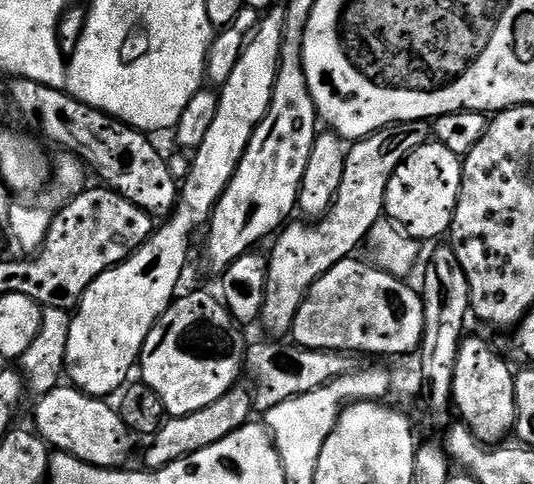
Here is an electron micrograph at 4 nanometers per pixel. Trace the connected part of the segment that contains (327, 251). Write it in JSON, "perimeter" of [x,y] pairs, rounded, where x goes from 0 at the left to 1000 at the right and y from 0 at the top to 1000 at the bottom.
{"perimeter":[[[777,248],[766,256],[736,256],[665,291],[650,308],[640,384],[633,384],[622,428],[590,459],[541,461],[515,490],[509,531],[504,527],[498,537],[498,624],[491,624],[483,663],[485,676],[494,676],[509,692],[504,696],[537,696],[566,624],[577,614],[581,591],[588,591],[592,576],[610,566],[610,558],[654,535],[665,523],[659,519],[695,490],[697,471],[721,444],[723,384],[730,384],[738,351],[753,343],[770,314],[803,295],[811,281],[813,264],[803,250]]]}

